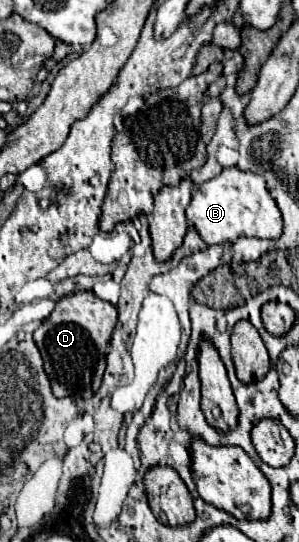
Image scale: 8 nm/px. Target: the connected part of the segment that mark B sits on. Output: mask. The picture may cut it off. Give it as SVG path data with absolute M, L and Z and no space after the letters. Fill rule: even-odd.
M229 167L221 175L201 183L187 207L187 219L193 221L207 245L233 243L239 237L279 239L283 231L281 213L265 187L265 179L249 171L237 171L237 167Z

